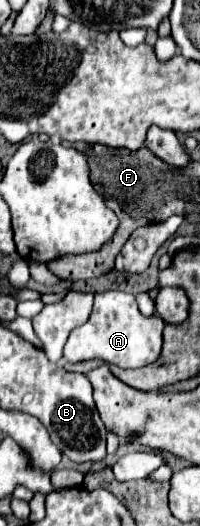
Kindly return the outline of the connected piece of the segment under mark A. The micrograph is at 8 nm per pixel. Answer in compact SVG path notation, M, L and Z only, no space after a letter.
M105 291L95 295L93 313L89 321L75 331L71 331L63 359L69 363L103 359L109 365L117 365L121 369L139 369L151 365L161 355L163 345L163 319L151 315L143 317L137 309L135 295L123 291Z

